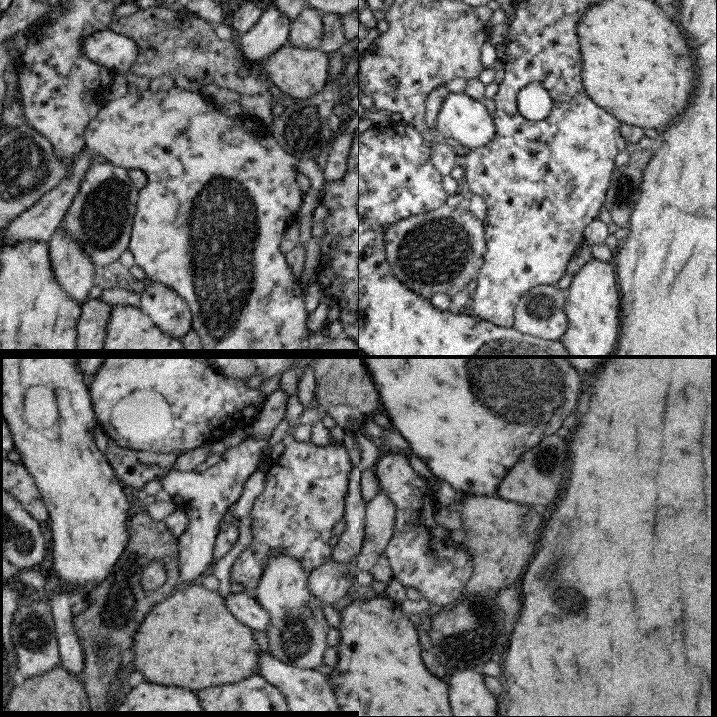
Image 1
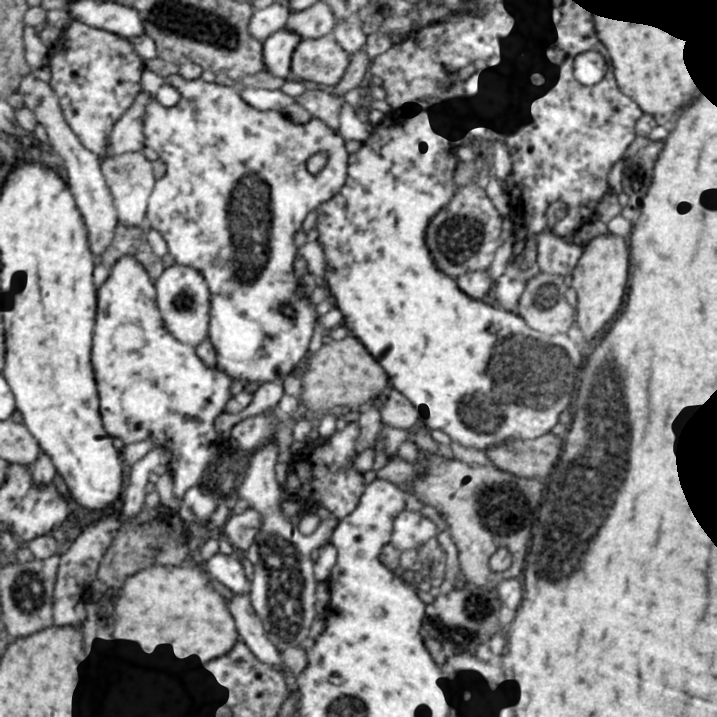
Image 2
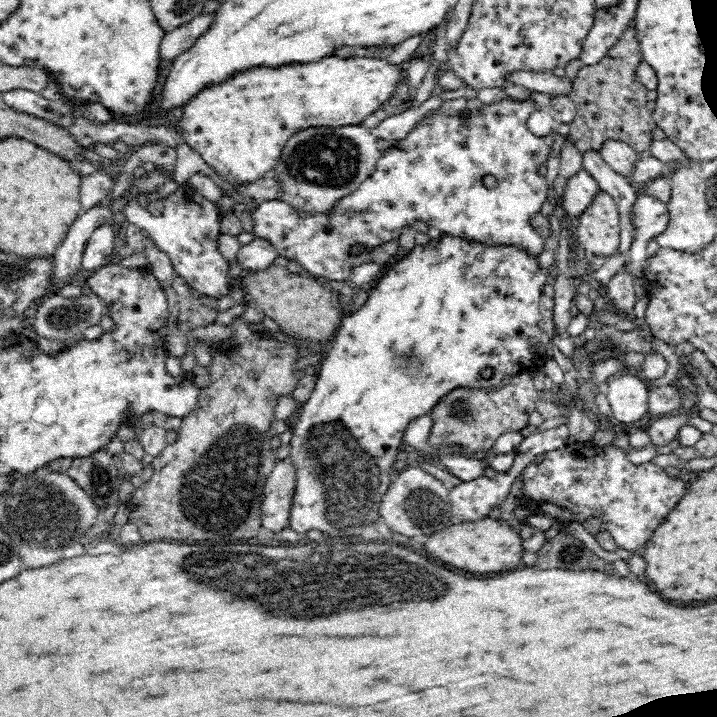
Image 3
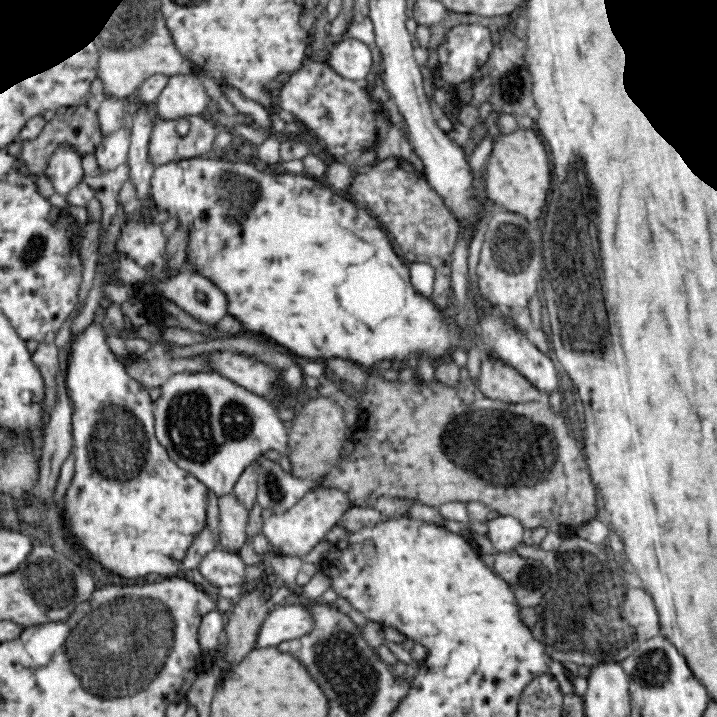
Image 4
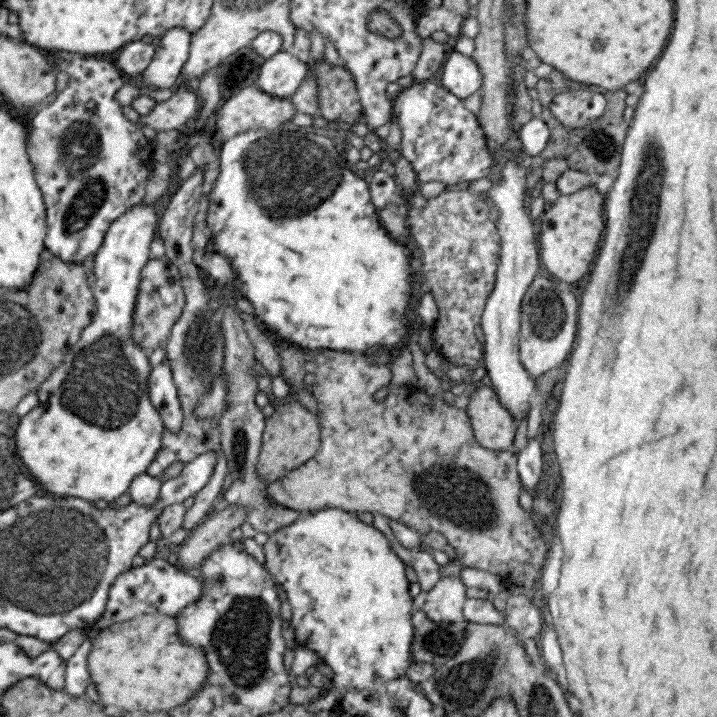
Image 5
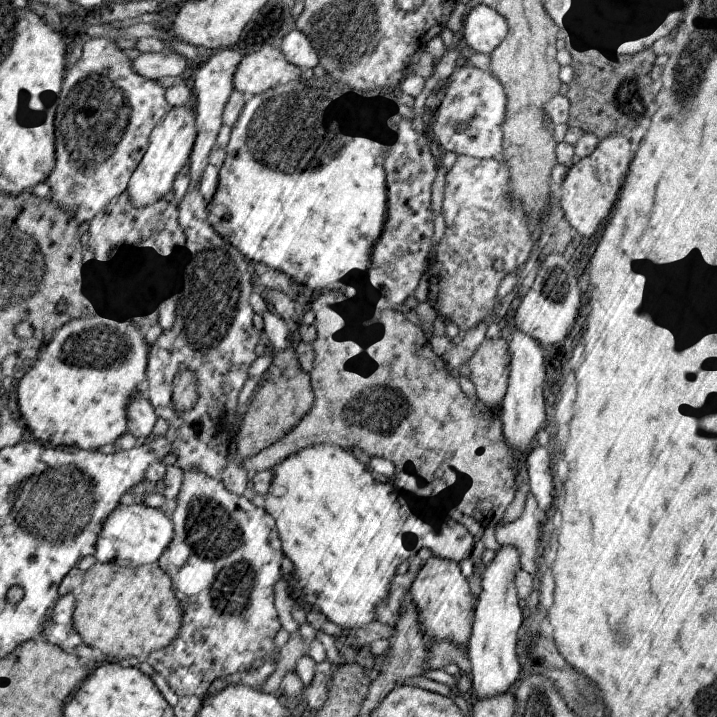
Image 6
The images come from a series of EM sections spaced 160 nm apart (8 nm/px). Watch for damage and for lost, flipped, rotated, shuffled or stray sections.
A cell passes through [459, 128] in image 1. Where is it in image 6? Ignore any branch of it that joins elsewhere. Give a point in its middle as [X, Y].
[484, 28]

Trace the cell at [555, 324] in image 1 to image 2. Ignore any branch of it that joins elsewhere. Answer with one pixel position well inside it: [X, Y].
[543, 306]

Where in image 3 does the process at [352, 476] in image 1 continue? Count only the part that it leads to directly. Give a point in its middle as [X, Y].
[34, 408]

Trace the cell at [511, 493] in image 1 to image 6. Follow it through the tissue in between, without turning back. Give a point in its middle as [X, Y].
[489, 366]

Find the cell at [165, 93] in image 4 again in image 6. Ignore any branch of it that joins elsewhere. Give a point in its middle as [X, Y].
[296, 48]

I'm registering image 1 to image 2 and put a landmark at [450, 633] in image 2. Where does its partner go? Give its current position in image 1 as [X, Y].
[437, 647]

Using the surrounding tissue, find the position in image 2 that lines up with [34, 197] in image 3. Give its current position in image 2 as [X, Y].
[152, 609]

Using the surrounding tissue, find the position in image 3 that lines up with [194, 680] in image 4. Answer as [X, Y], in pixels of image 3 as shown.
[67, 109]

